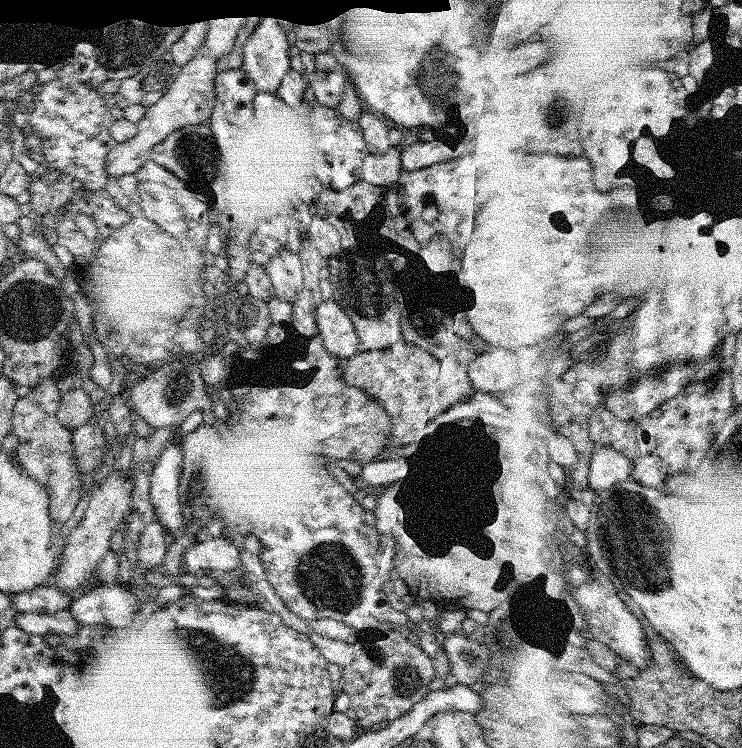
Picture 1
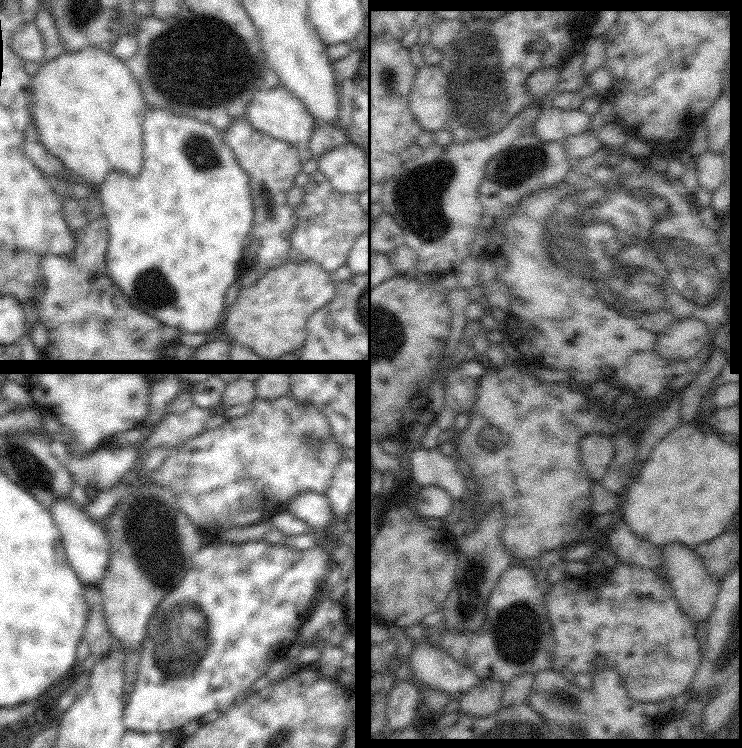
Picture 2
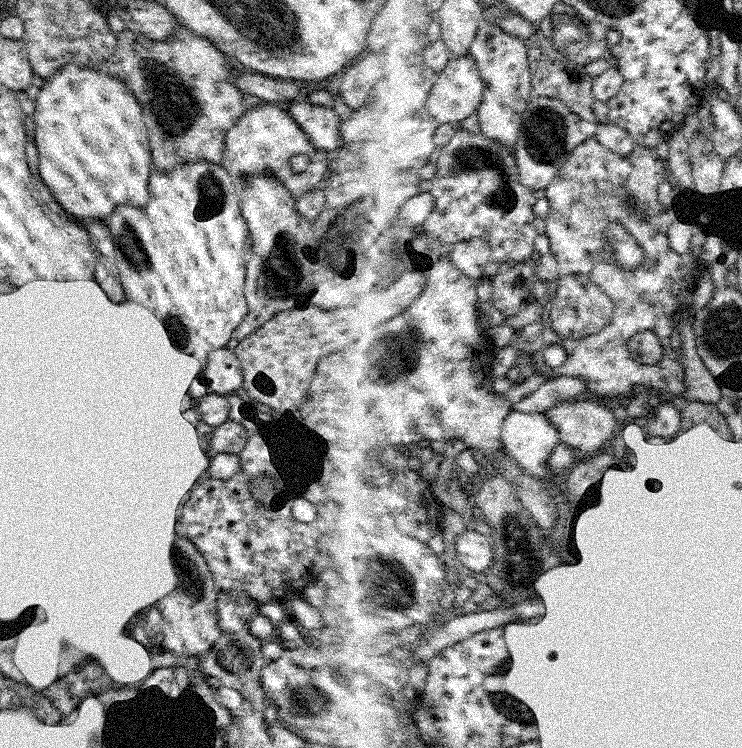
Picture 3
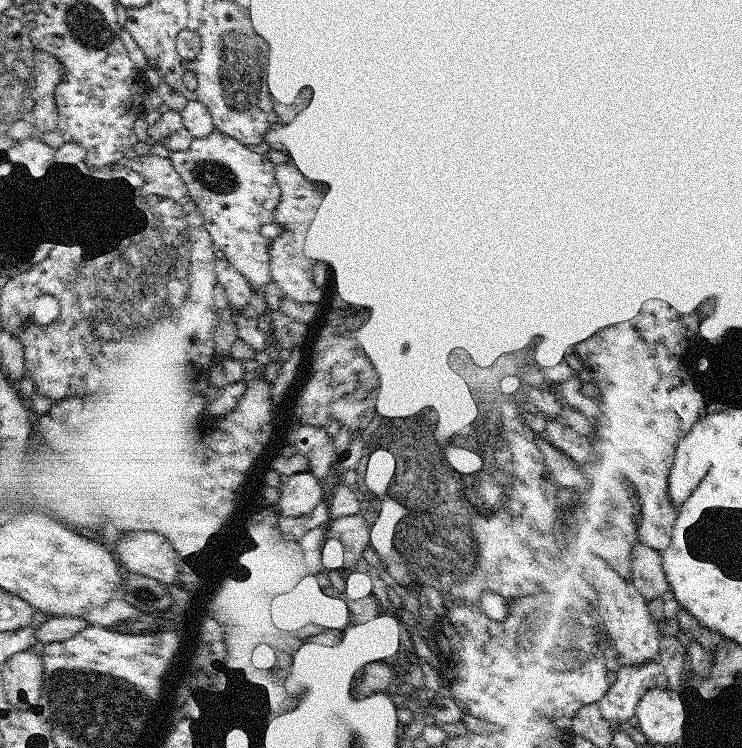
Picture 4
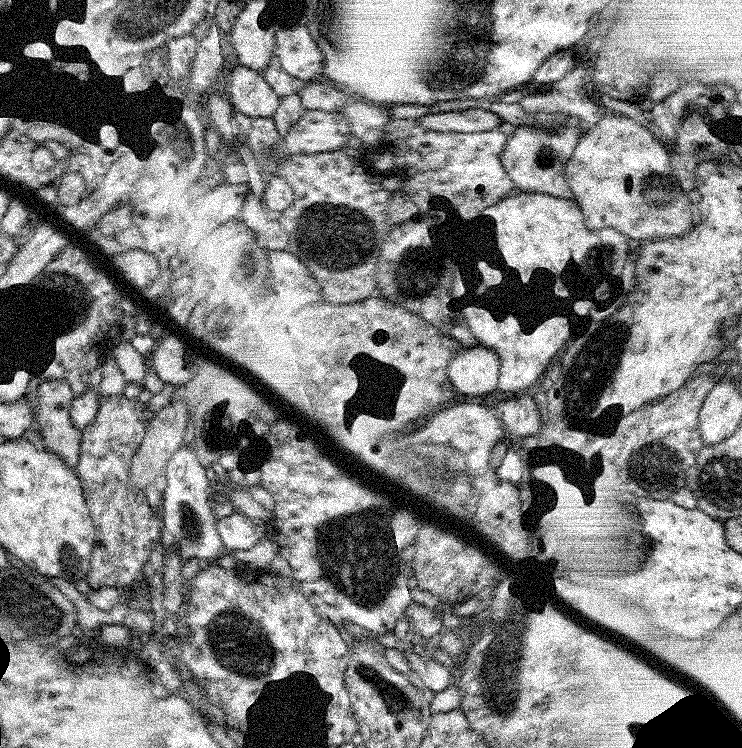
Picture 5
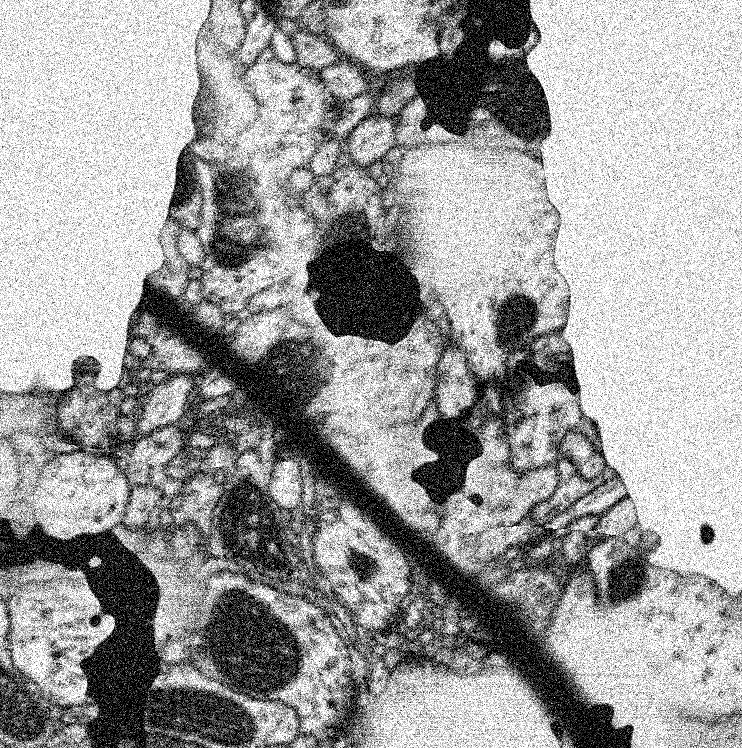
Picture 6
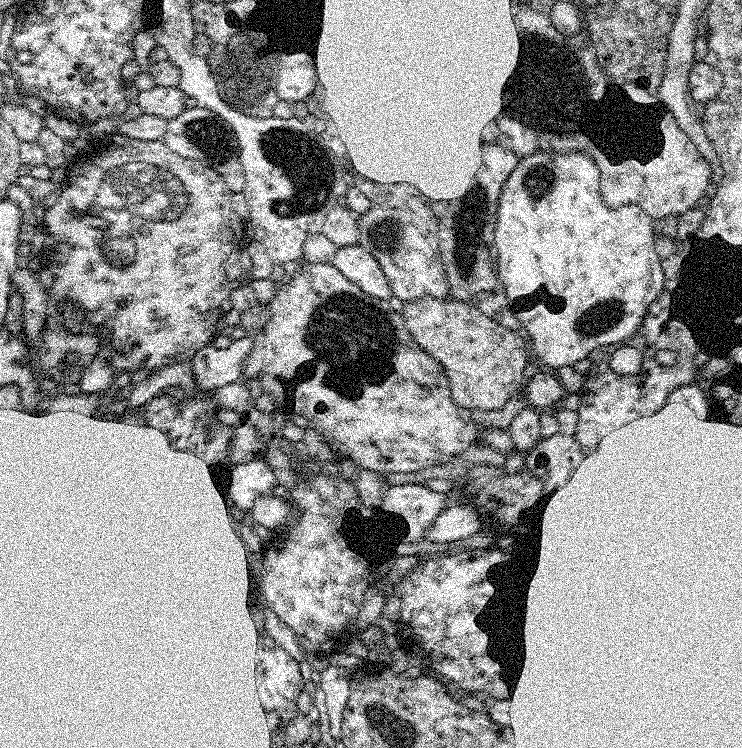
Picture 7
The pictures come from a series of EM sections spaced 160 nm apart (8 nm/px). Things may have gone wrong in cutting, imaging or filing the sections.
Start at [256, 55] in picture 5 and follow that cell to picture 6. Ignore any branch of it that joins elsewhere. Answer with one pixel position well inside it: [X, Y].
[226, 18]

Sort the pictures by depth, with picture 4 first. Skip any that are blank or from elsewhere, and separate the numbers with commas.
4, 2, 7, 6, 3, 1, 5

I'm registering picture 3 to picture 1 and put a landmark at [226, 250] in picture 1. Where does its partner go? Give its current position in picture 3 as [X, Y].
[543, 225]

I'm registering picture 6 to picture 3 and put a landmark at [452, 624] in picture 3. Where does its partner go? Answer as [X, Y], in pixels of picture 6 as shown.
[320, 587]

